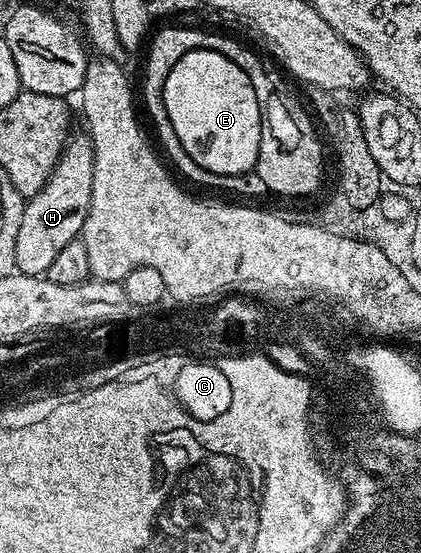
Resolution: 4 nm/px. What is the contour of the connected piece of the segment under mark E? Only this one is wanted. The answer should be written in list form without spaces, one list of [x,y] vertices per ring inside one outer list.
[[[197,48],[184,54],[184,58],[172,66],[164,82],[162,97],[172,130],[176,130],[176,138],[180,138],[180,146],[184,146],[192,162],[212,174],[220,175],[239,175],[251,171],[257,165],[262,137],[262,111],[248,74],[244,74],[244,70],[236,66],[230,57],[213,48]]]

